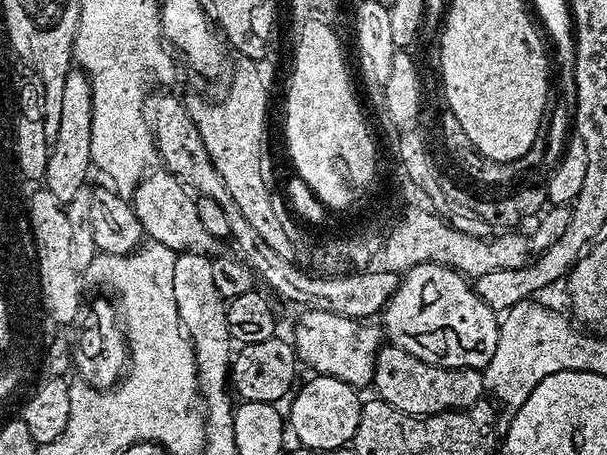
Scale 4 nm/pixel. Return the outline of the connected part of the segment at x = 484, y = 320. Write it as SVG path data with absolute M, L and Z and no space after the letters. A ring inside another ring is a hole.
M449 266L405 271L380 320L385 337L404 352L424 360L424 364L483 371L496 352L499 315L488 308L462 274Z

